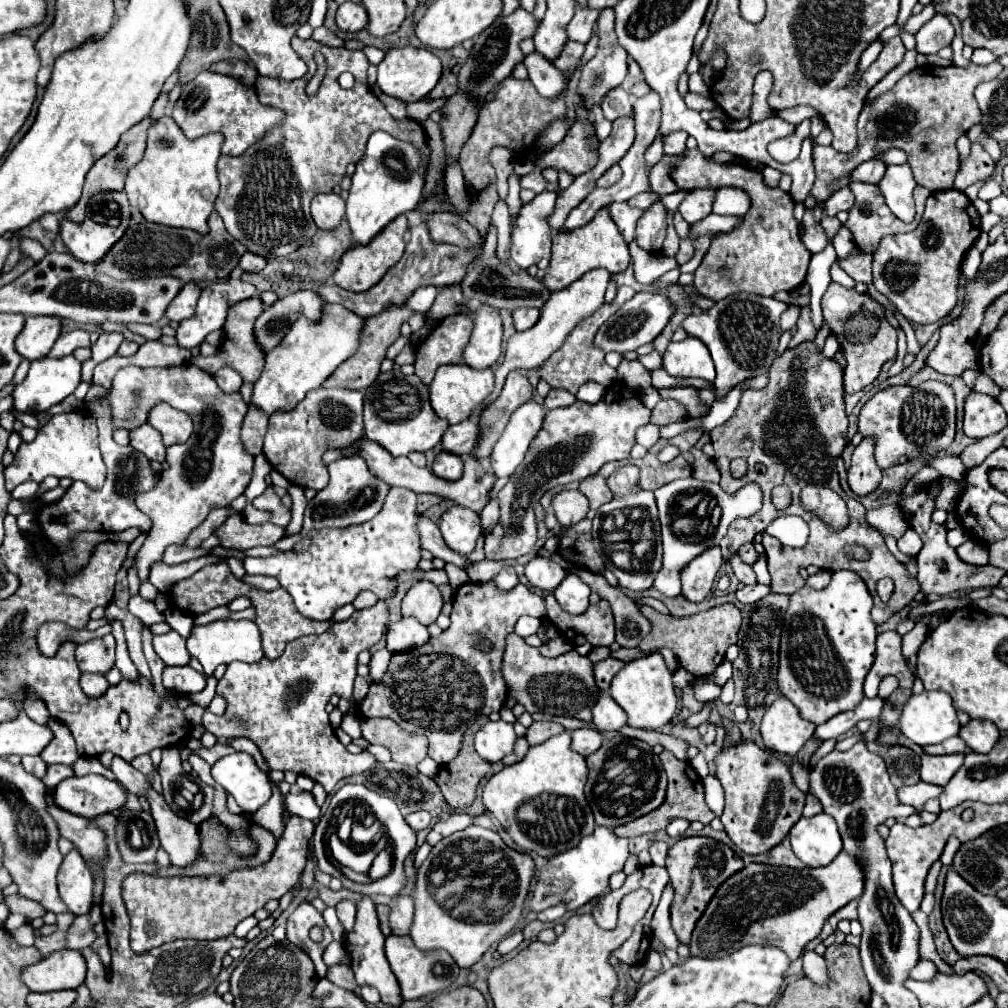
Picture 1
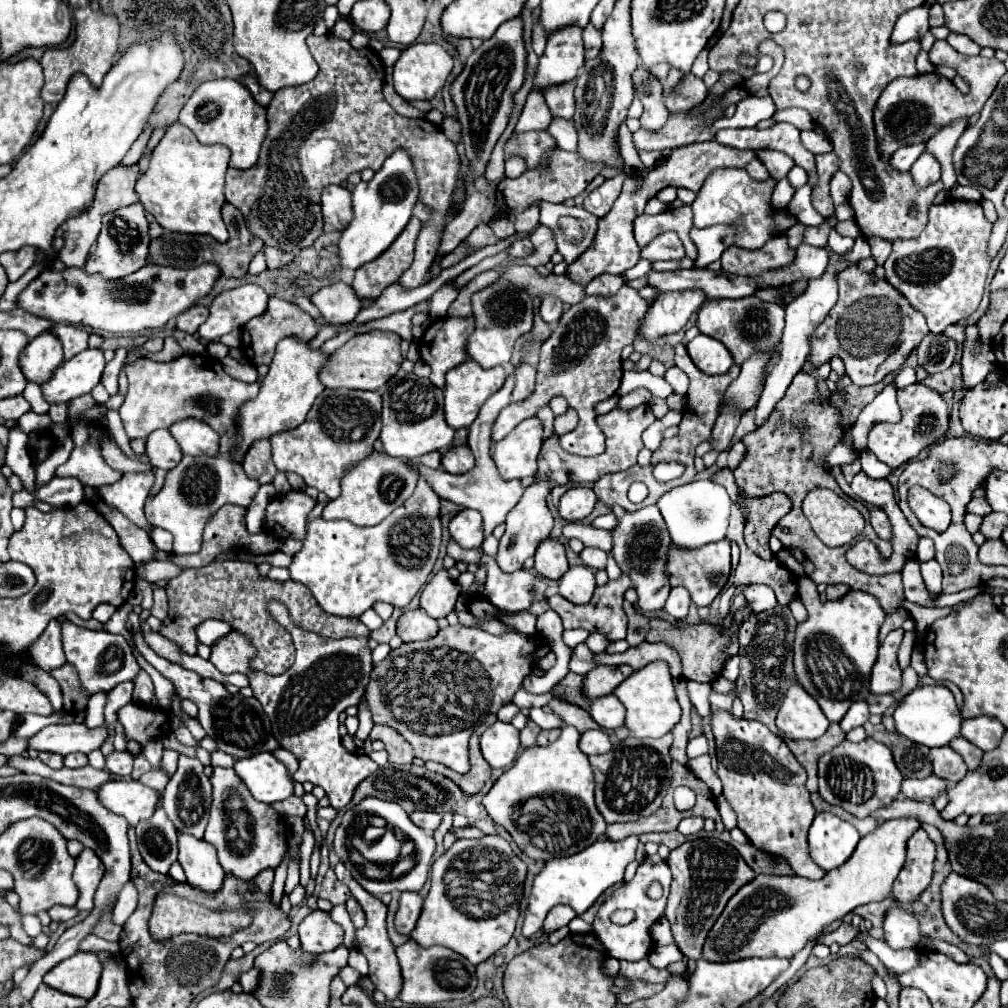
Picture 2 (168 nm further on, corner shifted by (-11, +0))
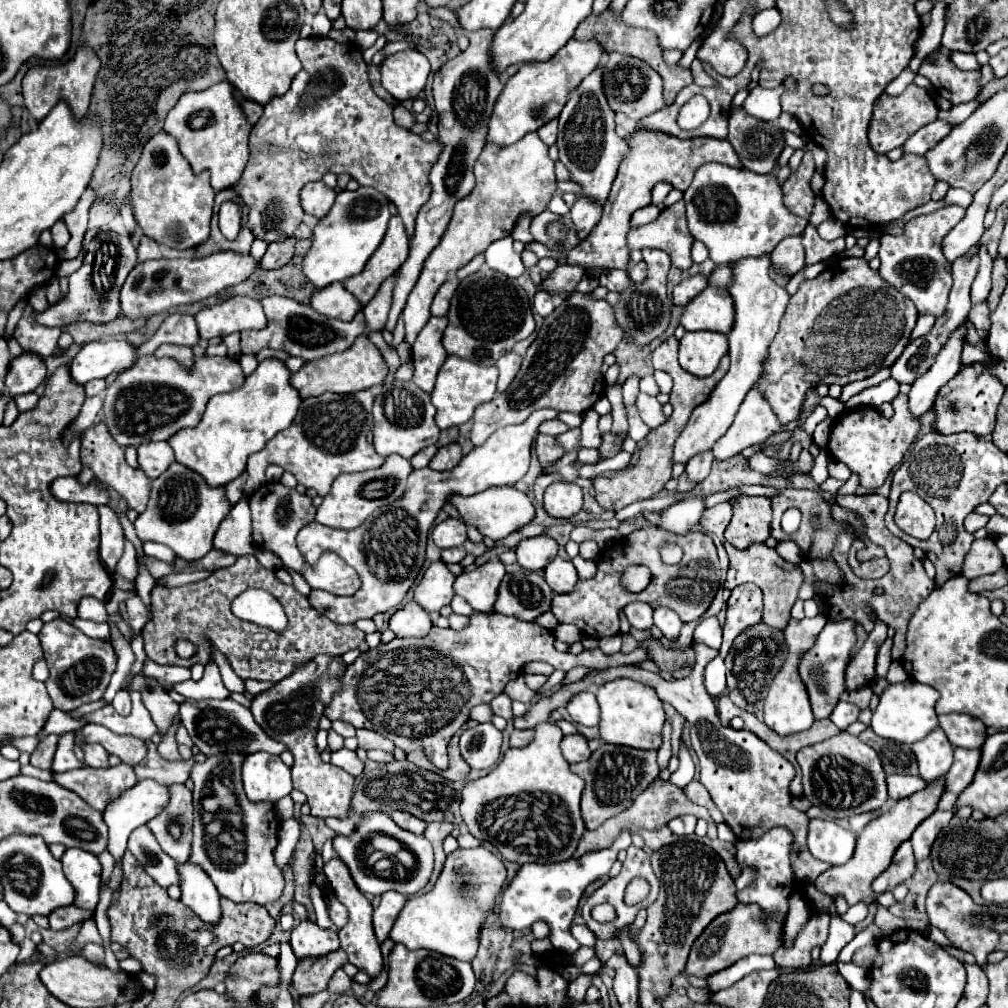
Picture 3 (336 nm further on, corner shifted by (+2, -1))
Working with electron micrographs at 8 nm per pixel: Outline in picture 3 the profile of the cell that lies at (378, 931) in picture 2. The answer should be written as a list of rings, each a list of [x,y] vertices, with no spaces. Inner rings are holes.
[[[333,857],[331,861],[327,861],[323,865],[323,871],[325,871],[327,879],[331,881],[331,887],[333,887],[335,895],[337,895],[337,899],[349,911],[349,923],[339,931],[341,949],[347,953],[349,963],[353,963],[359,971],[363,971],[363,973],[367,973],[371,977],[377,977],[381,973],[381,969],[383,969],[383,957],[381,957],[381,947],[379,947],[379,943],[375,939],[375,933],[373,933],[373,923],[371,923],[373,907],[371,907],[371,903],[357,889],[357,885],[353,885],[353,877],[349,877],[349,867],[339,857]]]

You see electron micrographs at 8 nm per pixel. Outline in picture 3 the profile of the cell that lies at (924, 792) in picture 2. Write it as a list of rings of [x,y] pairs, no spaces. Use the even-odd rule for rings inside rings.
[[[887,775],[889,799],[893,799],[893,801],[909,797],[909,795],[925,789],[925,785],[927,783],[921,777],[913,777],[913,775]]]

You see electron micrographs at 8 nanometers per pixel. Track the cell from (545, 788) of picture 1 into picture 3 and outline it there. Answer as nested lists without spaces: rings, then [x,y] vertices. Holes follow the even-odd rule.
[[[541,723],[527,747],[507,749],[493,771],[463,787],[461,817],[469,833],[479,841],[489,841],[507,861],[517,865],[567,861],[585,831],[579,813],[583,781],[569,771],[559,749],[561,739],[563,733],[555,723]]]

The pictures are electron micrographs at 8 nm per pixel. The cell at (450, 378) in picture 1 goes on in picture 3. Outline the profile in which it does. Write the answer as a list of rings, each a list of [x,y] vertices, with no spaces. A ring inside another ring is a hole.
[[[449,355],[439,369],[437,383],[431,393],[433,405],[437,407],[435,421],[437,421],[439,429],[463,425],[465,421],[469,421],[473,417],[475,407],[493,399],[495,393],[497,393],[497,369],[495,367],[481,367],[473,361],[465,361],[457,355]]]

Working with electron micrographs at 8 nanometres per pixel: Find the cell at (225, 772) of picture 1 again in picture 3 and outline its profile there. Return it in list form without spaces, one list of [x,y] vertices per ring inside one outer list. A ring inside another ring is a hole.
[[[253,753],[243,763],[243,785],[249,801],[279,801],[289,795],[291,771],[279,755]]]

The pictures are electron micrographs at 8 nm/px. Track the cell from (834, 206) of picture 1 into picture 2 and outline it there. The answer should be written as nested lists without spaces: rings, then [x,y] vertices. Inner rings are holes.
[[[832,214],[832,216],[826,218],[820,226],[810,226],[810,228],[806,230],[806,234],[804,234],[804,242],[812,244],[812,246],[826,246],[826,244],[828,244],[828,234],[830,234],[830,230],[832,230],[836,224],[838,224],[838,220],[836,220],[836,216]]]

